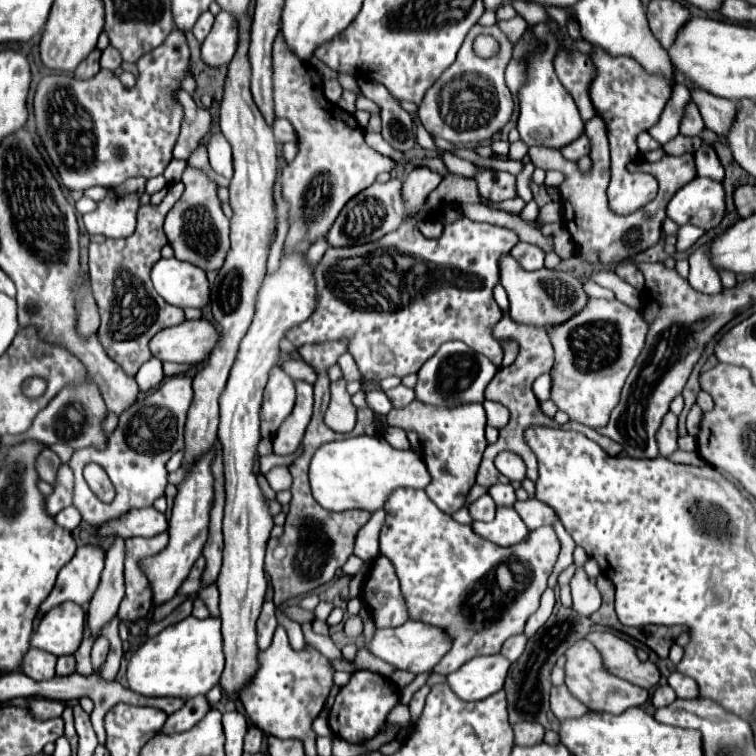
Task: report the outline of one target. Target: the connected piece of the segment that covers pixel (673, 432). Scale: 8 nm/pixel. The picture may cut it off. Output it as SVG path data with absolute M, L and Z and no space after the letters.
M667 413L663 417L663 427L659 429L659 451L663 457L669 457L679 449L677 439L677 417L673 413Z

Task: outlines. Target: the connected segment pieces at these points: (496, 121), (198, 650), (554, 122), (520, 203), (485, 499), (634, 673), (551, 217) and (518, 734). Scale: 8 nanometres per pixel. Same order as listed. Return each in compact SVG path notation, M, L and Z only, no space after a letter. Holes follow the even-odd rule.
M475 25L469 31L467 39L463 41L463 45L457 53L455 63L425 93L425 97L429 97L429 109L423 109L423 107L419 109L419 117L425 125L425 129L433 137L447 139L455 145L469 145L469 143L477 145L503 129L503 125L509 121L509 117L513 113L513 97L511 97L509 87L505 85L505 67L511 59L511 47L513 47L513 43L509 43L507 37L495 25L491 25L491 27ZM477 35L493 35L495 41L501 45L499 53L495 53L489 59L475 55L473 41ZM443 107L445 107L445 119L441 115ZM453 115L455 115L455 135L453 135Z
M187 617L175 625L165 627L159 635L147 639L127 665L127 685L131 691L145 697L179 697L191 699L205 695L219 683L225 667L221 621L207 617Z
M535 23L529 25L523 37L513 47L513 59L527 61L525 65L525 81L519 89L519 123L517 129L521 133L521 141L531 145L543 145L543 147L565 147L567 143L575 141L583 133L583 121L579 119L579 111L575 107L575 101L571 95L567 95L565 87L561 85L553 59L557 53L557 37L553 35L551 27L547 23Z
M507 199L503 203L497 203L497 205L491 205L495 209L503 209L503 211L511 211L511 213L519 213L525 207L525 201L523 199Z
M483 495L469 505L469 513L475 521L491 521L495 517L495 501L491 495Z
M591 633L587 639L599 649L603 657L603 667L611 675L619 675L637 687L653 689L659 683L659 669L651 661L639 661L635 647L613 633Z
M551 201L543 206L539 211L541 221L550 221L550 223L562 220L562 204L559 201Z
M517 723L513 725L515 745L535 745L543 741L545 729L539 723Z

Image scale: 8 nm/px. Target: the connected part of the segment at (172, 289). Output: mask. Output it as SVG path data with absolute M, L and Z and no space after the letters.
M175 257L159 259L151 267L151 281L155 291L169 305L201 309L209 303L209 281L193 263L179 261Z

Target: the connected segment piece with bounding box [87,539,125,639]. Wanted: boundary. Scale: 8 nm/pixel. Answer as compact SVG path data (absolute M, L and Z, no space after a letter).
M115 539L113 547L107 551L105 557L105 569L101 575L101 583L89 603L87 611L87 629L93 639L97 639L103 631L103 627L117 617L119 605L125 597L125 587L123 587L123 539Z

